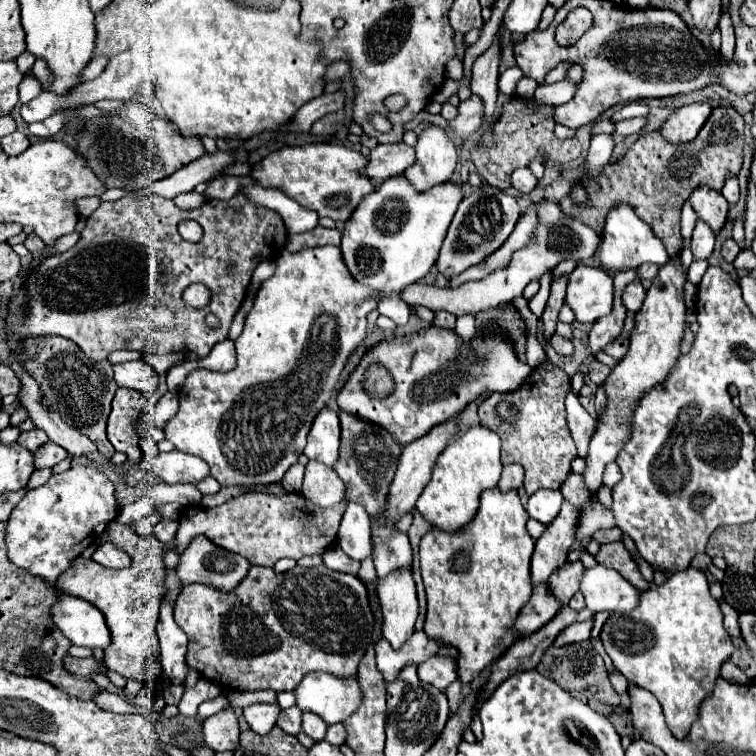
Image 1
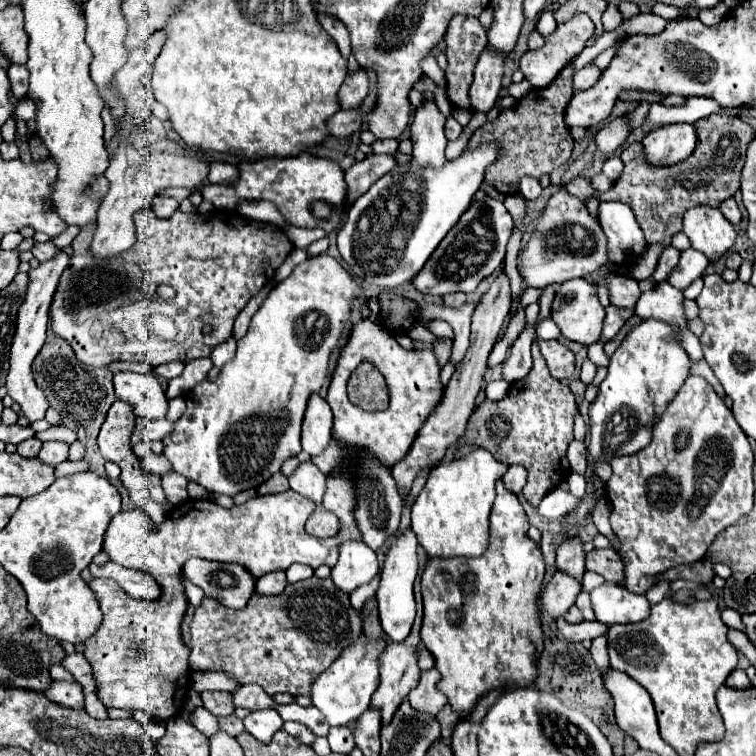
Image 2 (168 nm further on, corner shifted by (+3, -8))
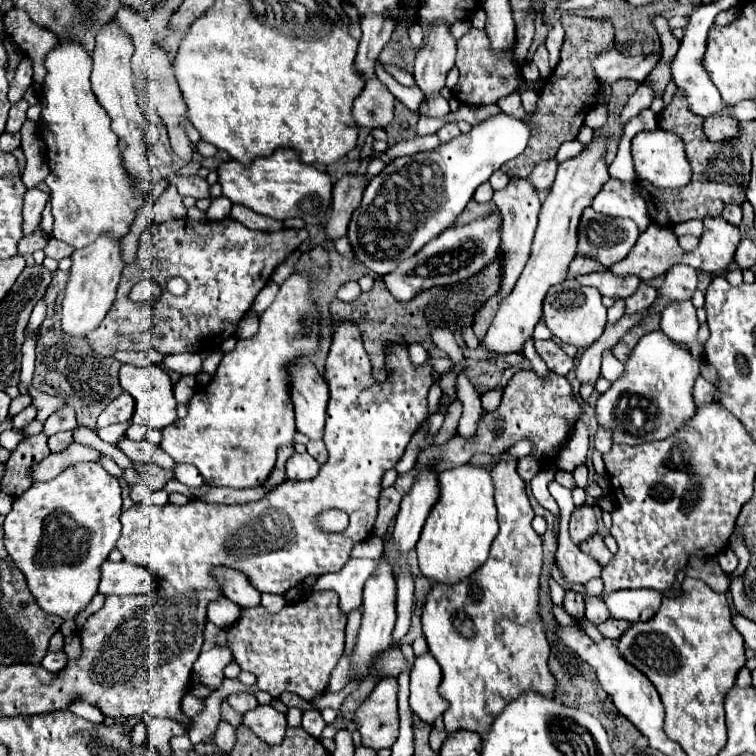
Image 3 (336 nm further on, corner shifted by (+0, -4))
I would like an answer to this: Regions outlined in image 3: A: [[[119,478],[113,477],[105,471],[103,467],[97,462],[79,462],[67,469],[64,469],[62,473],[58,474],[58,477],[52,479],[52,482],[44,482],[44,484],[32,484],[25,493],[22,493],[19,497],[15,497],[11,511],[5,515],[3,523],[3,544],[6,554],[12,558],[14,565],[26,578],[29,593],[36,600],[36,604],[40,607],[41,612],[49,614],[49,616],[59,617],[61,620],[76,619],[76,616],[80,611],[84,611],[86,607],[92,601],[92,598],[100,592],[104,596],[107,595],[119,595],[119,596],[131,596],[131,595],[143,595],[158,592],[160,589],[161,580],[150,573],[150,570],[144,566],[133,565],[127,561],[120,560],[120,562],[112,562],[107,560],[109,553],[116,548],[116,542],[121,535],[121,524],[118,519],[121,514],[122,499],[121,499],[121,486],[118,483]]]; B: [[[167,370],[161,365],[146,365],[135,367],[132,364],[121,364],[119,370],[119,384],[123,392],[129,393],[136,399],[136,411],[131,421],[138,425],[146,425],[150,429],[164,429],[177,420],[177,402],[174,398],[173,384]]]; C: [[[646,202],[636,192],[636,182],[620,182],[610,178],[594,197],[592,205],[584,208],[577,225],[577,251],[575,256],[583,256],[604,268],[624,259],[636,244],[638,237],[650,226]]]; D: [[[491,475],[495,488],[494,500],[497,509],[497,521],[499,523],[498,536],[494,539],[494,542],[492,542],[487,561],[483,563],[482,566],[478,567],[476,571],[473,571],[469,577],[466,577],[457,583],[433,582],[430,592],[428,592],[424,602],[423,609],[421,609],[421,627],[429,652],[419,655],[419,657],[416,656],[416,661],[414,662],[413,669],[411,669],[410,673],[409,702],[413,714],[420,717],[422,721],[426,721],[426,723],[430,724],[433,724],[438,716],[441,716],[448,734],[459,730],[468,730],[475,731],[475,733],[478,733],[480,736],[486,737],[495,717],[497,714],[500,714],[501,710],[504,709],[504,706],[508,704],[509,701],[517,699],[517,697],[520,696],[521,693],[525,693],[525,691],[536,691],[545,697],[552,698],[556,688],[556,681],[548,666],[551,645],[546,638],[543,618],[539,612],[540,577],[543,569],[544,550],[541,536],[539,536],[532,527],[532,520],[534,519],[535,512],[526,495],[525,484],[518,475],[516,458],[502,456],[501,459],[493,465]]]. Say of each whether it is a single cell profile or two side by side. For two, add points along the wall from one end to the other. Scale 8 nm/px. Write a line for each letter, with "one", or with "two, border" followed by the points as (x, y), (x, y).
A: two, border (107, 560), (100, 568), (99, 591)
B: one
C: two, border (590, 206), (606, 215), (627, 217), (636, 225), (637, 231), (640, 234)
D: two, border (428, 652), (439, 666), (441, 672), (437, 691), (447, 703), (442, 716)

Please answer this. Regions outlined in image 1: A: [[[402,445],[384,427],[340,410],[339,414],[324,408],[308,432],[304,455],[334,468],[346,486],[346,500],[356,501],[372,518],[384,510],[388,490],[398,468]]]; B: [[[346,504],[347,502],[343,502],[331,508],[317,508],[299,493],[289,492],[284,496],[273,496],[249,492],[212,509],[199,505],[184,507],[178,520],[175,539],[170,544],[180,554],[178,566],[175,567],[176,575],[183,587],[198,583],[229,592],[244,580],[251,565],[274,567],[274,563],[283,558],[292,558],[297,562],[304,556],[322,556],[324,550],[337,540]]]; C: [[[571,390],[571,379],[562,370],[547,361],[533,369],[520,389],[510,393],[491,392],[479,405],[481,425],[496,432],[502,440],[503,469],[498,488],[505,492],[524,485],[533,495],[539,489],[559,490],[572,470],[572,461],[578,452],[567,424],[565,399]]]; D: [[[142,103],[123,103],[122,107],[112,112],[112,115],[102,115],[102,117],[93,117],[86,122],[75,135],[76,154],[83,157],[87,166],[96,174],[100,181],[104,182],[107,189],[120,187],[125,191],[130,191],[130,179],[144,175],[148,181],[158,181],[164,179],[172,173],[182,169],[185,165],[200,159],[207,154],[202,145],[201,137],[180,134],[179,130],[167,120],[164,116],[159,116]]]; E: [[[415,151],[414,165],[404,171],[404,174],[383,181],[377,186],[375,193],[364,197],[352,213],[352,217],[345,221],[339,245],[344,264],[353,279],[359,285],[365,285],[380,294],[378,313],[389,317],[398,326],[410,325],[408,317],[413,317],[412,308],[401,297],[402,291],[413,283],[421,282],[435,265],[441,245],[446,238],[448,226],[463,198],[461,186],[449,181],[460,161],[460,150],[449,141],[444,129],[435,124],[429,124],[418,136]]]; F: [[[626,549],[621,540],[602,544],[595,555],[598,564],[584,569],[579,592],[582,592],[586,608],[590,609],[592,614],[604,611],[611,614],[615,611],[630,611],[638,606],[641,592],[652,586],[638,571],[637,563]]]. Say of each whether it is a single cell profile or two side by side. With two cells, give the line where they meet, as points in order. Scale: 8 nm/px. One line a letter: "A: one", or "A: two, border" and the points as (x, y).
A: two, border (339, 414), (340, 441), (338, 458), (333, 467)
B: two, border (181, 554), (191, 540), (202, 533), (219, 546), (243, 556), (251, 564)
C: two, border (503, 466), (507, 463), (518, 463), (524, 472), (523, 484)
D: one
E: two, border (404, 174), (412, 187), (420, 192), (432, 188), (441, 182), (449, 181)
F: two, border (598, 564), (614, 568), (641, 591)

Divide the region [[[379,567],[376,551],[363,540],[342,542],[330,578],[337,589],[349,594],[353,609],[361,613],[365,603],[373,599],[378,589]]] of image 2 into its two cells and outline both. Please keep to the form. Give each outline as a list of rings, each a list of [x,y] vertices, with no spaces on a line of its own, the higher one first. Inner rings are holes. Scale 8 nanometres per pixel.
[[[363,540],[342,542],[337,564],[331,570],[331,580],[337,589],[350,594],[360,585],[380,574],[376,551]]]
[[[375,576],[373,580],[369,581],[369,583],[360,585],[357,589],[354,589],[353,592],[349,594],[349,599],[353,609],[357,610],[357,612],[362,612],[365,603],[369,601],[369,599],[373,599],[378,589],[378,585],[380,583],[380,576]]]

